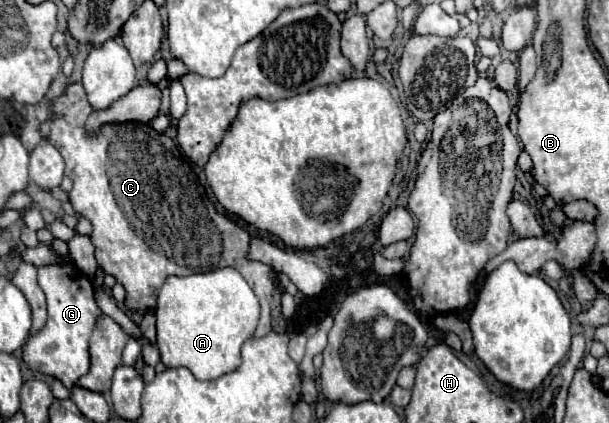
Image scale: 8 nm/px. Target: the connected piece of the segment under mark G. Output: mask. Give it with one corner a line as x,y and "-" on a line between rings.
73,263
39,267
39,285
47,297
47,323
31,335
23,347
23,361
39,373
59,379
65,387
73,387
79,377
89,371
89,337
101,309
93,297
91,279

